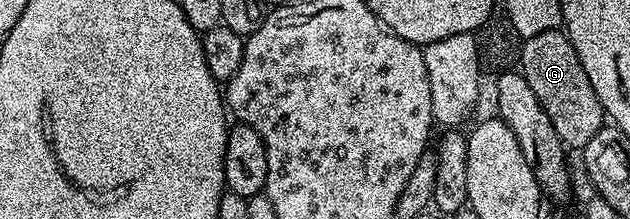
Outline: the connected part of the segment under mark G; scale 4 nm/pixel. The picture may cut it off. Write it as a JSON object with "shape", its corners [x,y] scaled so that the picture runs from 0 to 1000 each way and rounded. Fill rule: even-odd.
{"shape":[[[876,132],[875,142],[862,142],[862,160],[849,160],[848,169],[832,174],[827,192],[827,274],[824,283],[824,324],[837,361],[837,379],[843,379],[843,416],[849,416],[849,452],[856,452],[856,470],[862,489],[862,507],[868,507],[868,543],[875,543],[875,580],[881,580],[883,607],[887,612],[890,648],[905,685],[927,685],[932,653],[938,653],[941,621],[952,598],[962,566],[960,493],[951,470],[951,434],[944,434],[944,397],[938,397],[938,361],[932,361],[932,324],[925,324],[925,288],[919,288],[919,251],[913,251],[913,215],[905,196],[902,169],[897,164],[890,132]]]}

